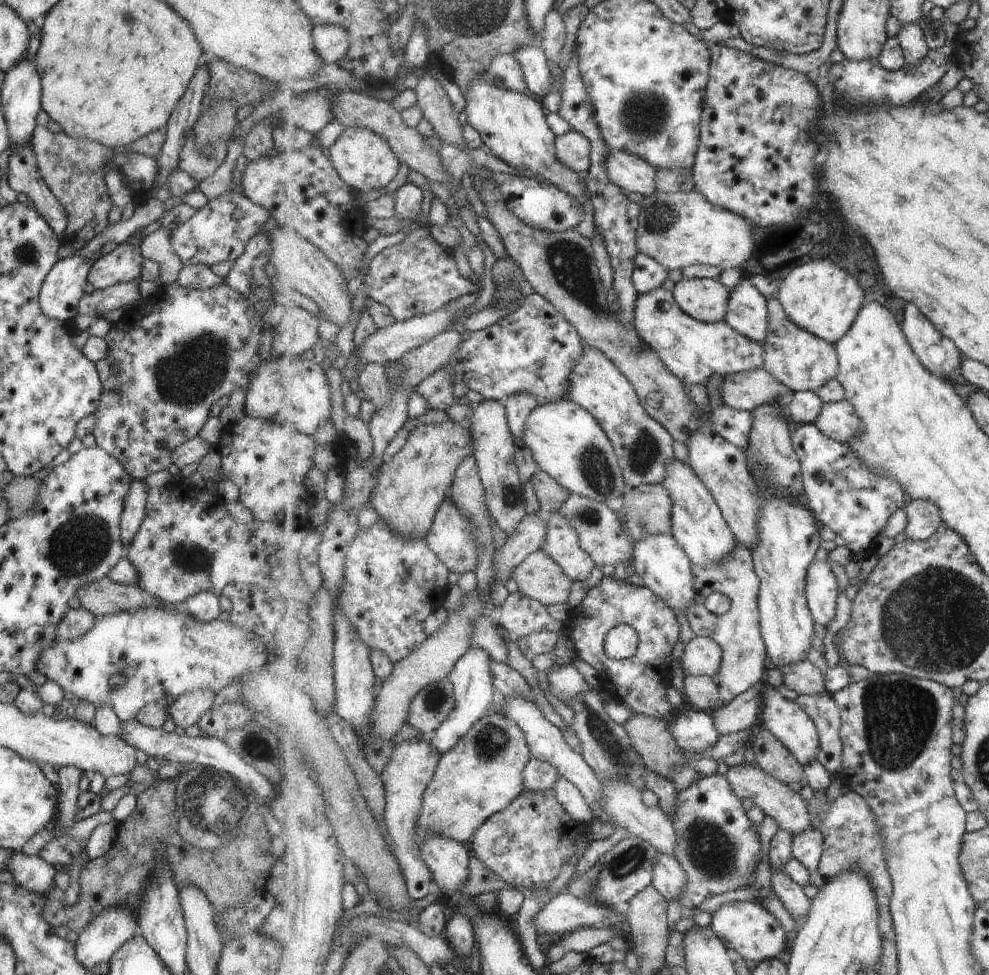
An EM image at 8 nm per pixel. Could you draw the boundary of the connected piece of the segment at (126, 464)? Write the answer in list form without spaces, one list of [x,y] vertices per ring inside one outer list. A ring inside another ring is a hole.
[[[176,280],[169,284],[161,284],[153,294],[145,297],[140,305],[125,308],[120,319],[111,324],[104,339],[107,345],[107,354],[105,358],[95,363],[96,371],[102,384],[102,391],[95,410],[95,428],[91,434],[95,437],[97,447],[115,458],[131,478],[142,481],[152,472],[166,469],[172,463],[170,459],[171,451],[188,438],[198,434],[199,429],[208,419],[209,408],[221,396],[231,394],[236,388],[244,389],[248,383],[250,372],[255,371],[255,368],[264,359],[265,337],[264,332],[261,330],[260,314],[256,312],[242,294],[239,294],[225,282],[203,290],[182,287]],[[111,366],[119,368],[119,375],[114,376],[112,374]]]

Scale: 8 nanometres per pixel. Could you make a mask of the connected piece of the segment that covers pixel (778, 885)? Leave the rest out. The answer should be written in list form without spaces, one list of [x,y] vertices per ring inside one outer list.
[[[773,866],[772,871],[774,894],[782,900],[783,906],[787,907],[801,928],[809,916],[812,900],[807,896],[804,888],[785,871],[777,871]]]

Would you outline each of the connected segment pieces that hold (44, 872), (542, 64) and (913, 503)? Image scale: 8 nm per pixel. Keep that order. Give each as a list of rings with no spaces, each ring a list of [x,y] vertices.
[[[14,851],[7,861],[5,870],[8,870],[13,875],[13,882],[21,888],[29,892],[38,894],[39,896],[46,897],[50,888],[54,887],[53,878],[57,868],[50,865],[48,862],[41,860],[37,855],[26,856],[21,854],[21,851]]]
[[[527,45],[520,48],[514,55],[522,64],[528,92],[538,99],[547,96],[553,76],[547,64],[548,56],[541,45]]]
[[[913,499],[905,506],[907,524],[900,537],[914,541],[924,541],[931,538],[944,520],[940,508],[933,502],[923,499]]]

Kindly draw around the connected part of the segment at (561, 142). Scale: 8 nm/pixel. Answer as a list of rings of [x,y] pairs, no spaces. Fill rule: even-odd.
[[[570,129],[564,135],[557,136],[556,149],[559,160],[571,170],[582,173],[590,169],[591,143],[579,131]]]

